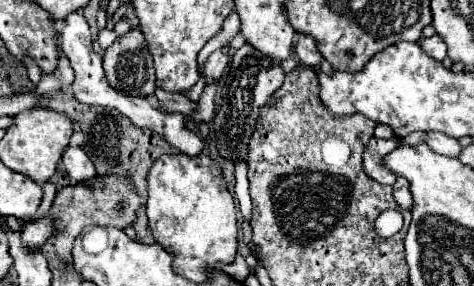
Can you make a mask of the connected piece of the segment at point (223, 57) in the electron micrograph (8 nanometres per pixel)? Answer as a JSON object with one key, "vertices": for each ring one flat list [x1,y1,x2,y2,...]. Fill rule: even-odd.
{"vertices":[[220,48,211,54,204,66,206,86,221,78,226,66,228,66,228,48]]}

